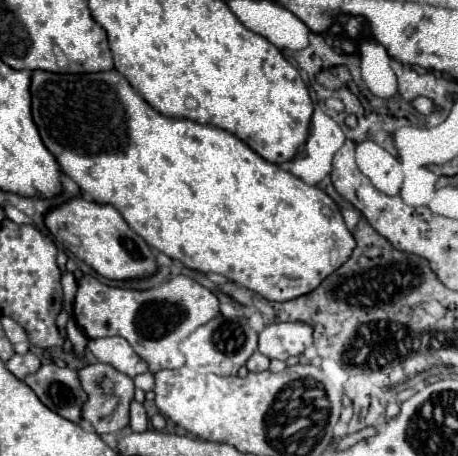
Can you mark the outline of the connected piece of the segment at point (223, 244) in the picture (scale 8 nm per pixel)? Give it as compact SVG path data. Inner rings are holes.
M37 69L31 75L31 111L33 111L33 121L43 139L43 145L55 155L65 175L69 175L81 189L85 189L85 193L89 193L93 201L113 205L129 223L129 227L137 235L141 235L153 249L165 253L171 259L179 259L189 269L195 269L201 273L209 273L209 271L219 273L227 277L229 281L263 295L269 301L289 301L313 291L327 275L331 275L339 265L343 265L347 257L351 255L351 251L355 249L355 239L351 231L345 227L339 207L325 191L313 185L305 185L305 181L301 181L299 177L293 177L289 171L281 169L279 165L265 161L249 145L245 145L241 139L237 139L229 131L223 131L211 125L201 125L189 119L161 115L117 71L99 71L99 73L81 75L81 73L49 73L49 71Z

